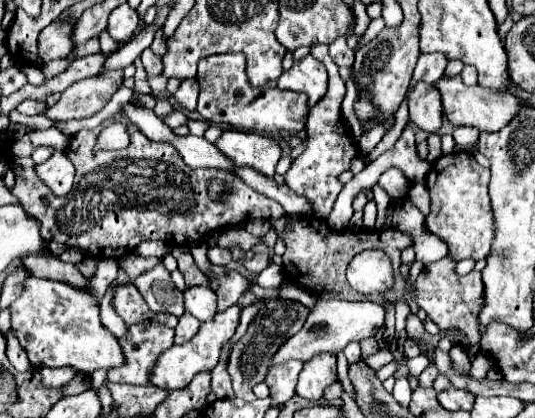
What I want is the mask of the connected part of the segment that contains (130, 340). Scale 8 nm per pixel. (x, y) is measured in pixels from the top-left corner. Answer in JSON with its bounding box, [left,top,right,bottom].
[107,320,173,384]

